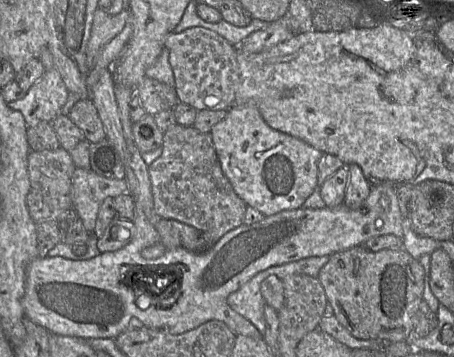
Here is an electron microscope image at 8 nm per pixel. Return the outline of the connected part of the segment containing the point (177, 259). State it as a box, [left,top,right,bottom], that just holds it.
[22,186,407,339]

